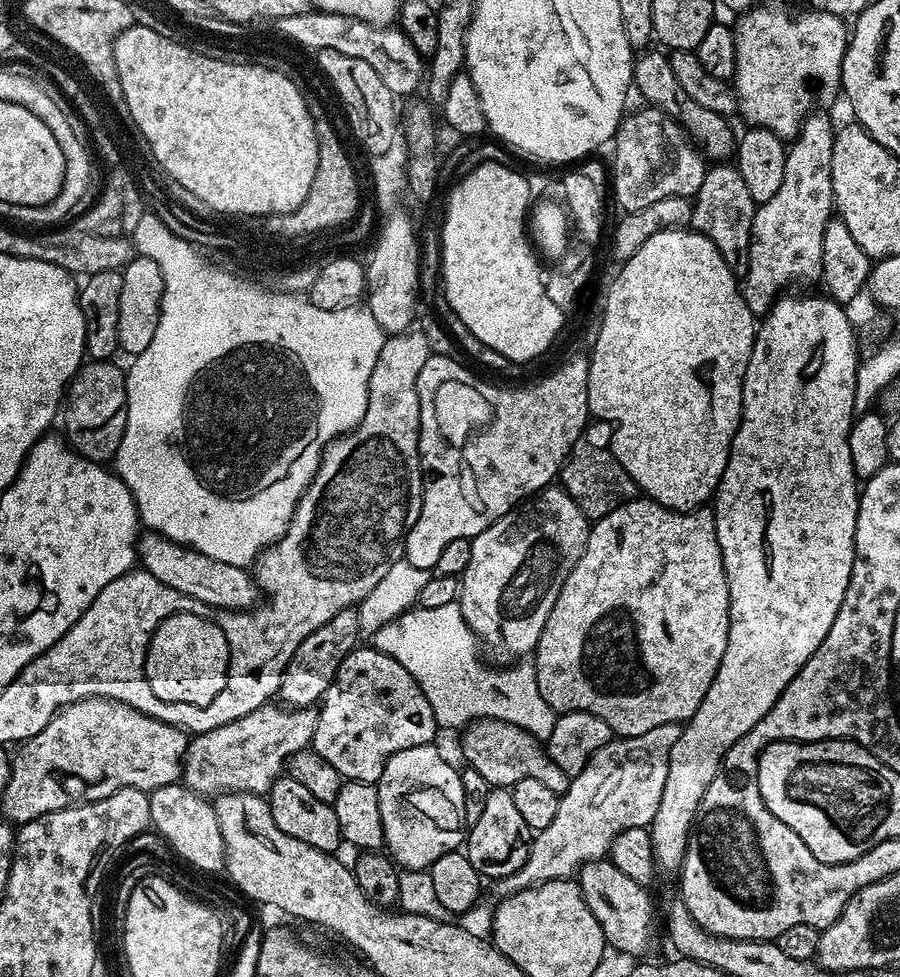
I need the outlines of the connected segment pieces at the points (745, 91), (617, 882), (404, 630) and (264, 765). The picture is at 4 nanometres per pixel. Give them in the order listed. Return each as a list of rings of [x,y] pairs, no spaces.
[[[760,4],[747,9],[734,24],[736,37],[736,74],[734,91],[739,115],[744,115],[749,125],[770,130],[781,138],[795,137],[804,117],[813,111],[812,92],[820,88],[824,100],[832,100],[841,91],[840,71],[844,61],[844,51],[848,49],[849,29],[841,17],[807,10],[801,16],[791,16],[784,8],[775,8],[772,4]]]
[[[608,858],[591,860],[589,864],[583,865],[578,873],[578,883],[586,898],[586,906],[590,906],[590,914],[594,914],[594,918],[598,918],[598,926],[602,926],[604,942],[609,949],[617,948],[628,956],[640,956],[651,946],[656,912],[652,909],[652,900],[648,897],[649,889],[645,885],[634,882],[634,878],[627,874],[622,874],[622,870],[618,870],[618,866],[614,866]]]
[[[459,603],[438,606],[434,610],[419,606],[408,609],[378,630],[374,637],[374,646],[382,654],[390,654],[390,658],[394,658],[398,666],[403,666],[406,674],[410,674],[410,678],[418,682],[422,694],[426,694],[426,702],[430,702],[430,710],[434,710],[434,718],[441,729],[460,730],[473,720],[501,720],[526,730],[541,742],[547,742],[550,730],[554,730],[558,713],[548,705],[546,698],[542,698],[542,690],[538,690],[535,663],[513,662],[500,667],[489,663],[482,655],[480,641],[466,626],[466,618],[462,618]]]
[[[269,702],[262,705],[258,710],[254,710],[250,714],[246,714],[246,718],[238,718],[234,722],[230,722],[226,726],[220,726],[209,732],[202,732],[193,735],[188,742],[188,748],[184,752],[184,767],[182,769],[182,783],[184,787],[189,788],[191,792],[196,792],[199,796],[205,798],[219,798],[225,794],[233,792],[252,792],[255,796],[264,796],[272,788],[273,782],[279,780],[285,771],[288,760],[294,754],[305,751],[311,745],[314,738],[314,726],[316,725],[317,709],[310,708],[289,708],[287,706],[279,706],[275,708],[275,703]]]

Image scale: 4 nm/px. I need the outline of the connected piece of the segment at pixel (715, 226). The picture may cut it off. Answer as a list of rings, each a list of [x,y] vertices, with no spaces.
[[[720,162],[705,171],[702,186],[694,197],[691,227],[718,246],[722,258],[737,274],[748,271],[750,234],[757,207],[750,190],[746,190],[746,182],[742,182],[742,174],[731,163]]]

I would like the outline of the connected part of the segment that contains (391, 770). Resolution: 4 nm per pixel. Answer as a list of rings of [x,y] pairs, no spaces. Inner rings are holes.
[[[431,743],[398,750],[398,754],[386,761],[380,779],[375,783],[378,811],[382,814],[384,848],[387,855],[404,870],[427,870],[434,862],[438,862],[438,858],[442,858],[442,854],[457,851],[466,840],[462,778],[457,765],[452,765],[436,747],[435,743]]]

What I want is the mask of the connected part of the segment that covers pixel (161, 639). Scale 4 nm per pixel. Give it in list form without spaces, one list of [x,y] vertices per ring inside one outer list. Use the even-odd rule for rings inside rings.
[[[176,612],[167,616],[152,632],[151,641],[147,646],[144,659],[144,676],[147,679],[148,690],[156,698],[161,698],[164,704],[192,705],[195,708],[205,708],[222,692],[226,686],[229,666],[229,643],[225,632],[209,617]]]

